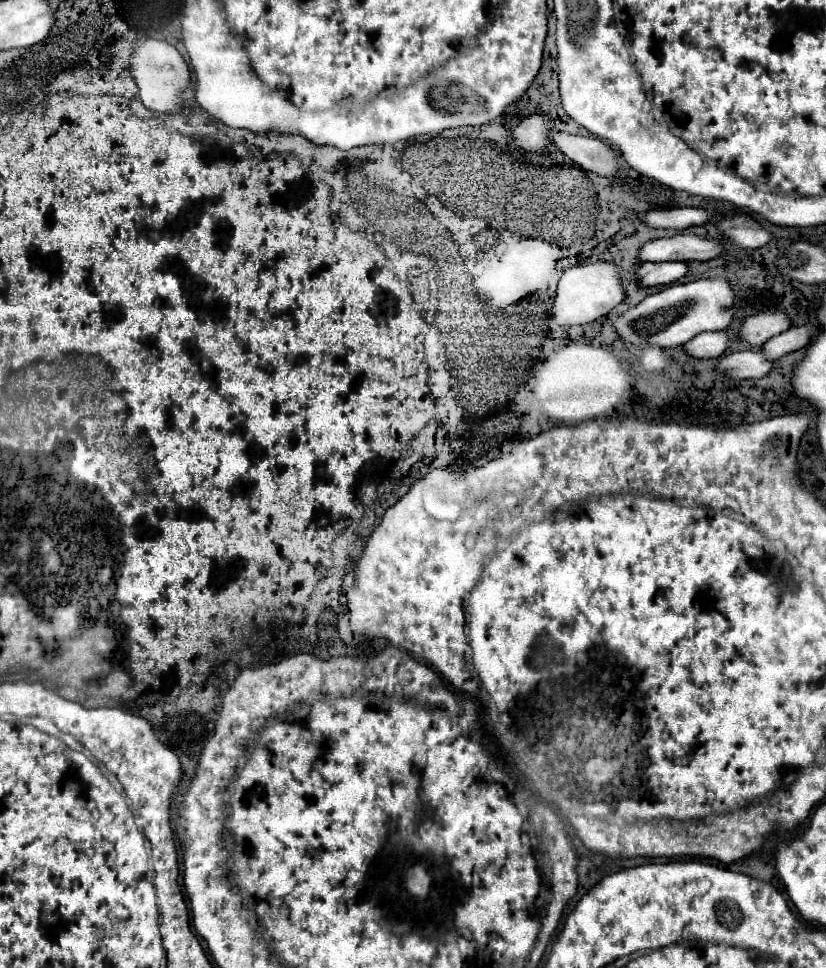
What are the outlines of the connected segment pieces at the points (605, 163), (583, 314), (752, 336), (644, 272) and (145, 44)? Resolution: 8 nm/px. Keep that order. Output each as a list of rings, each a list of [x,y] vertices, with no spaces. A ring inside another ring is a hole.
[[[556,131],[552,139],[554,145],[582,169],[600,177],[612,177],[616,173],[616,153],[604,141],[566,131]]]
[[[598,261],[592,265],[572,267],[566,269],[564,275],[560,277],[556,297],[552,303],[552,317],[560,327],[586,325],[602,315],[608,315],[618,303],[622,303],[622,299],[624,299],[624,289],[622,289],[618,265]]]
[[[762,313],[748,317],[740,327],[740,341],[748,345],[762,345],[770,337],[786,331],[790,327],[790,319],[784,313]]]
[[[640,263],[634,271],[636,283],[642,287],[654,287],[654,285],[670,285],[678,279],[682,279],[688,273],[686,263]]]
[[[142,39],[132,43],[132,51],[130,51],[130,73],[140,89],[140,97],[142,103],[146,107],[150,107],[152,111],[160,111],[160,113],[178,113],[184,107],[184,99],[182,99],[182,91],[184,87],[190,85],[190,71],[188,65],[184,61],[184,57],[176,51],[176,47],[172,47],[166,41],[158,41],[158,39]],[[142,71],[148,75],[144,75],[142,81]]]

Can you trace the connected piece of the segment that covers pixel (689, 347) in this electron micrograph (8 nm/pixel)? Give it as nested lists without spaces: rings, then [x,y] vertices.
[[[722,331],[716,333],[700,333],[692,337],[688,343],[682,345],[682,349],[696,359],[710,359],[710,357],[720,357],[728,347],[728,337]]]

